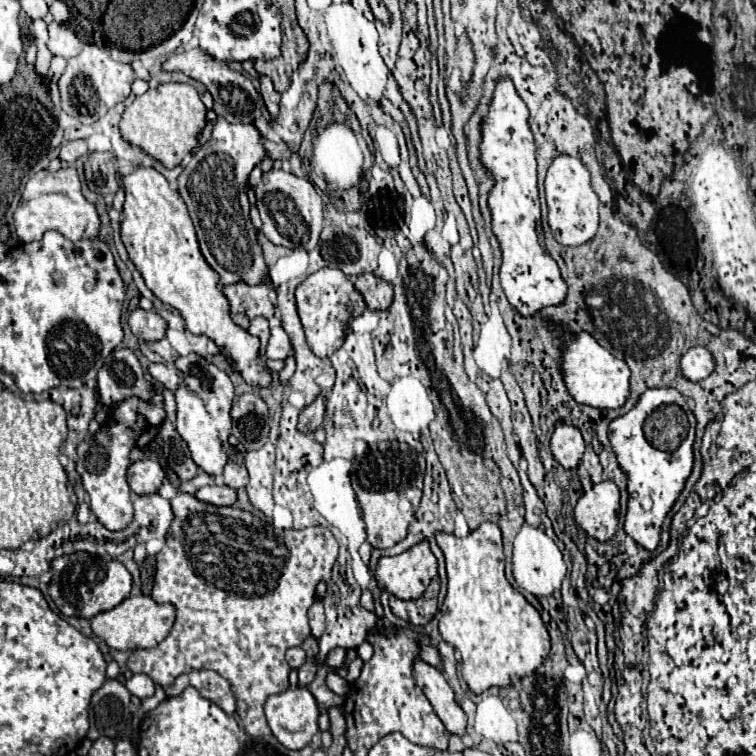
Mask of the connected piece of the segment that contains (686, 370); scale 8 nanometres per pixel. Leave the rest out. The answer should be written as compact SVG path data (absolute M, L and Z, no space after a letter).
M694 346L680 358L680 370L682 376L688 378L690 382L700 382L710 376L714 364L712 364L712 354L704 346Z

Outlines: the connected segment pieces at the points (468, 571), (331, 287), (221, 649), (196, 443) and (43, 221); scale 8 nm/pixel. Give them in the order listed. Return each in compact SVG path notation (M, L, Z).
M484 522L480 524L478 530L470 532L466 538L440 532L440 536L436 536L436 542L444 552L446 570L448 570L448 594L444 598L444 608L438 628L440 628L440 636L454 650L460 652L462 678L468 682L468 688L474 694L482 694L492 686L496 688L510 686L512 676L524 678L536 672L536 668L544 664L544 660L550 654L550 638L540 612L518 590L514 590L504 576L504 552L502 552L500 528L492 522Z
M322 268L314 274L310 274L294 292L296 296L296 308L298 316L302 320L302 326L306 330L308 346L318 352L318 356L330 356L336 348L342 346L348 322L358 316L366 304L360 292L354 288L352 280L344 276L338 268Z
M176 494L170 504L174 520L166 536L166 546L156 554L152 598L156 602L170 602L176 608L176 620L170 634L158 646L134 650L128 658L128 668L150 676L154 684L160 684L162 688L172 686L180 674L214 670L230 682L236 696L236 714L240 716L246 734L270 734L264 702L268 696L288 688L290 666L284 660L284 654L290 646L300 646L310 632L306 614L314 602L316 584L330 578L332 564L338 556L338 542L324 526L278 530L246 510L206 504L192 494Z
M188 354L176 360L176 368L184 374L184 386L176 394L178 420L176 430L182 440L188 444L194 464L204 470L208 476L220 478L228 462L228 436L230 436L230 408L234 398L234 386L226 372L218 370L214 364L204 360L198 354Z
M68 166L68 168L60 168L56 172L40 170L26 182L20 204L14 212L14 226L16 226L18 240L24 244L40 240L44 236L44 232L48 232L48 230L56 230L72 242L76 242L80 238L96 240L98 232L100 232L100 216L98 216L94 204L90 204L82 196L76 168Z

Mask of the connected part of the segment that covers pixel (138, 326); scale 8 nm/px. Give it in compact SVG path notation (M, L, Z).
M136 308L134 312L130 312L128 316L128 326L132 330L132 334L138 340L144 342L154 342L154 340L162 340L166 336L166 322L160 314L156 312L146 312L142 308Z

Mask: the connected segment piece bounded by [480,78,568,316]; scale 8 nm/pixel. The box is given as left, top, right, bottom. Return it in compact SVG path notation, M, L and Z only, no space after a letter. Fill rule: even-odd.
M496 80L490 110L482 120L480 162L494 178L494 186L488 192L488 210L492 216L492 232L502 250L500 284L508 302L522 316L532 316L540 308L564 302L568 292L558 264L544 246L536 188L536 142L528 126L528 116L528 108L518 96L512 80Z

